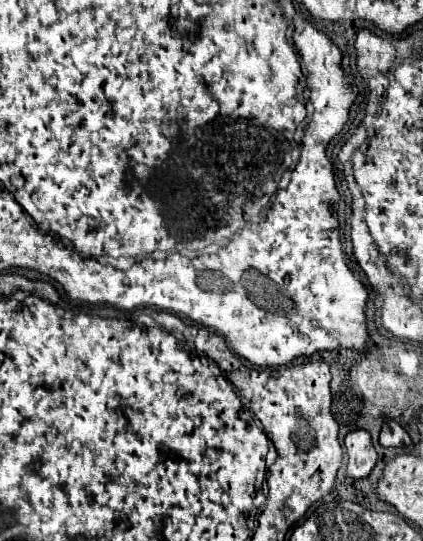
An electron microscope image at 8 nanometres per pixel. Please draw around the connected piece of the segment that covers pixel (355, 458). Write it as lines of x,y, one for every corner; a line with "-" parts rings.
355,430
345,436
345,448
349,454
347,474
353,480
369,476
377,462
377,452
371,444
371,436
365,430

